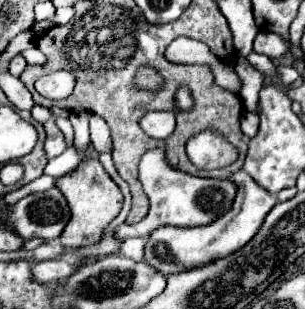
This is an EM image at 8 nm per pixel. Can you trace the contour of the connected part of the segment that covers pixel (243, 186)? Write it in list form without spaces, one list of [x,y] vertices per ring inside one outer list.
[[[242,170],[234,172],[230,176],[230,180],[238,186],[236,198],[240,200],[240,208],[232,208],[216,222],[206,224],[206,226],[198,226],[198,228],[178,228],[178,226],[156,228],[148,236],[148,242],[144,248],[144,260],[164,274],[174,274],[174,272],[182,272],[186,268],[200,266],[200,264],[206,264],[214,258],[222,258],[222,256],[228,256],[228,254],[240,250],[258,232],[258,228],[264,222],[264,216],[276,204],[276,196],[274,194],[270,196],[264,188],[256,186],[256,182],[252,182],[252,178]]]

